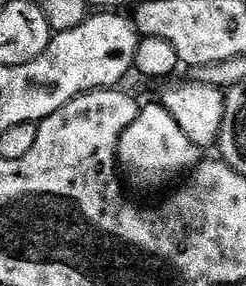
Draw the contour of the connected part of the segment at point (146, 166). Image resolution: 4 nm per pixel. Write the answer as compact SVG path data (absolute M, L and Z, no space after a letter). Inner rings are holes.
M144 105L133 124L129 124L129 128L125 128L125 132L119 137L117 162L128 183L131 181L139 186L163 186L166 182L174 183L184 172L198 166L201 161L199 154L200 147L189 140L185 132L181 132L181 124L177 124L173 116L169 116L164 106Z

